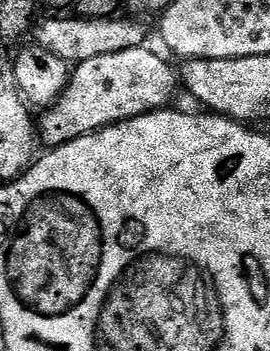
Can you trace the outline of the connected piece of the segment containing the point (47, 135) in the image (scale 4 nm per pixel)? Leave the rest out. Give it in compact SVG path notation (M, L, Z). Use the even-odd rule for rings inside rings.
M139 45L135 48L127 48L127 52L111 52L107 56L95 56L95 60L83 60L82 62L76 63L76 65L72 67L71 77L69 79L69 83L67 84L67 88L59 95L59 97L57 97L57 101L54 102L52 106L48 107L44 113L42 113L45 115L42 116L41 120L39 118L40 141L42 143L45 141L47 144L46 147L56 148L58 146L62 146L65 142L70 142L76 138L82 138L88 134L93 134L97 130L103 129L105 126L113 126L117 122L126 122L128 118L134 118L140 114L149 114L153 110L166 109L166 107L172 103L169 101L176 96L177 90L179 91L178 71L174 69L174 67L172 70L172 68L169 67L168 64L165 63L155 51L145 49L146 47L144 45Z

